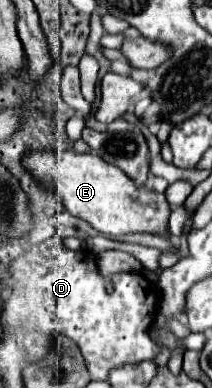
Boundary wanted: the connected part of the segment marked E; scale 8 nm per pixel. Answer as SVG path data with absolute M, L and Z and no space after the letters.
M33 153L25 159L25 167L33 167L37 179L59 191L67 211L79 219L91 223L99 233L119 237L127 233L153 233L169 239L169 203L163 193L147 187L137 187L119 167L103 161L93 153Z

